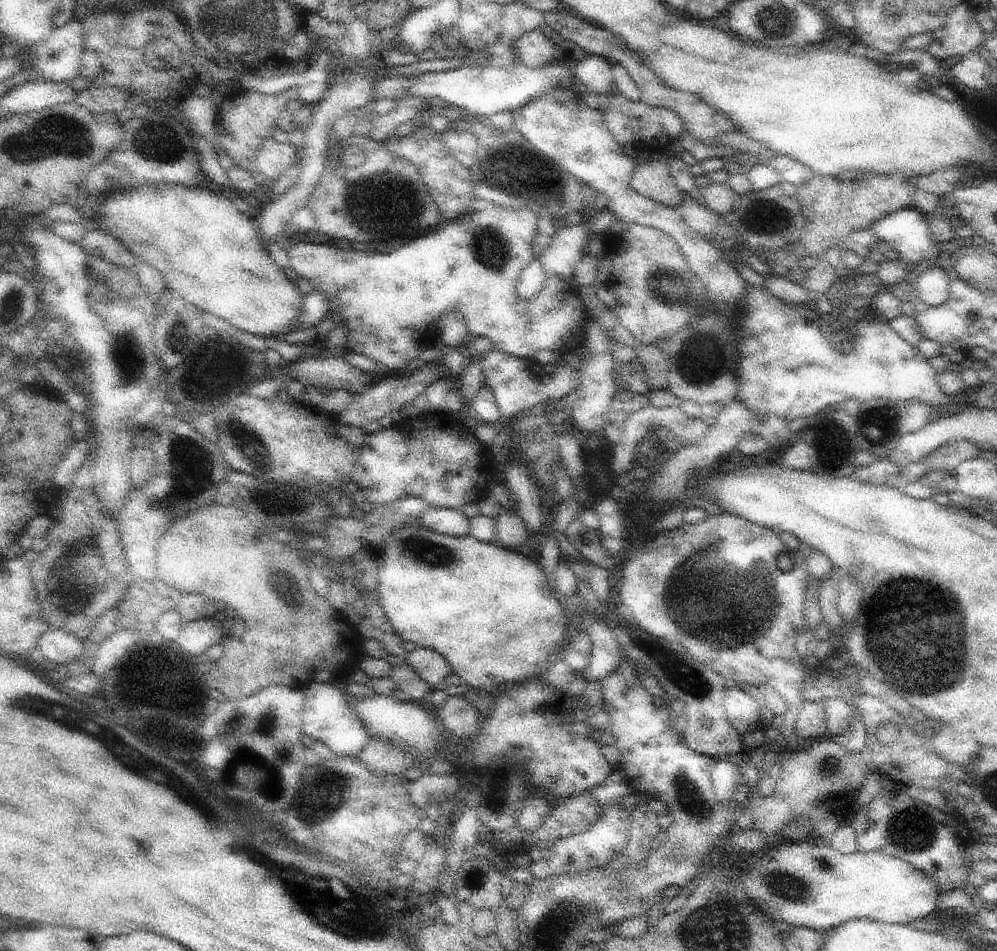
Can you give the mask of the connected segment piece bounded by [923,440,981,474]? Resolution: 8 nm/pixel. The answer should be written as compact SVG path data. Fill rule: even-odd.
M961 440L961 442L955 442L955 444L947 444L947 446L937 448L923 464L925 466L931 466L931 470L941 470L941 472L953 474L955 468L961 462L967 462L967 460L977 458L979 456L979 450L981 450L979 444L971 444L971 442Z

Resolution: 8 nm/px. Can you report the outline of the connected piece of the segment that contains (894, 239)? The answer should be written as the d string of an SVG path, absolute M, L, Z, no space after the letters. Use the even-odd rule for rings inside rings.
M913 206L895 210L871 226L875 234L899 252L899 260L919 264L929 258L933 264L941 254L927 218Z

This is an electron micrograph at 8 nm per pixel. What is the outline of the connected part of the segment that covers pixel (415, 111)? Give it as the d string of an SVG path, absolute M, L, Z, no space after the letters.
M411 96L411 98L405 98L405 100L399 100L397 102L397 108L389 114L383 114L383 116L377 116L373 118L373 128L371 128L371 134L369 138L373 140L387 140L387 136L393 134L393 130L401 124L405 124L407 120L415 122L417 116L429 108L429 100L423 100L423 98L417 98L417 96Z

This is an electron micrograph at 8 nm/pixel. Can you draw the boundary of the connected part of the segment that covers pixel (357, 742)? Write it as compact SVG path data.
M311 682L305 690L305 706L303 706L303 734L307 734L311 740L321 742L329 750L337 754L337 758L357 758L371 736L367 736L361 720L353 716L349 704L343 698L343 692L337 690L331 684L319 684Z

